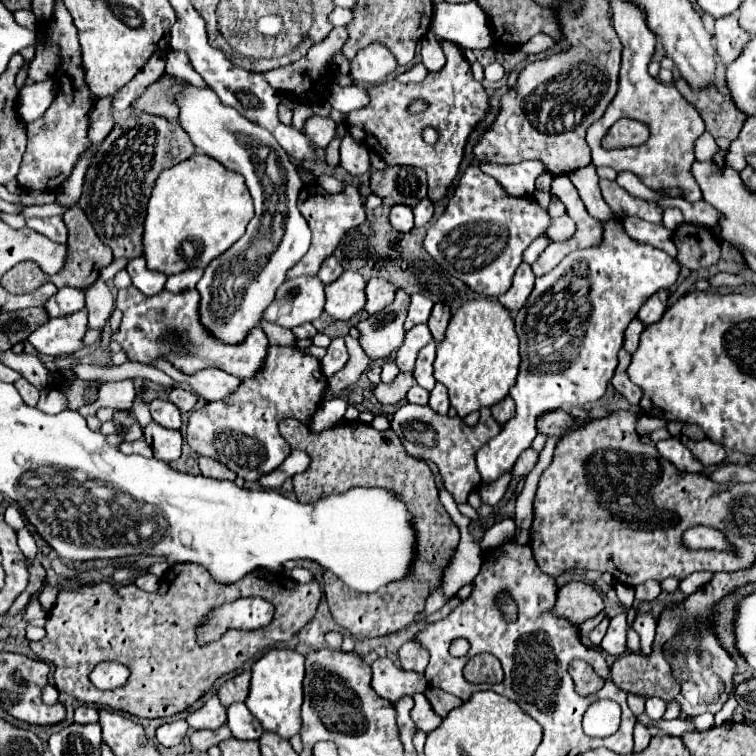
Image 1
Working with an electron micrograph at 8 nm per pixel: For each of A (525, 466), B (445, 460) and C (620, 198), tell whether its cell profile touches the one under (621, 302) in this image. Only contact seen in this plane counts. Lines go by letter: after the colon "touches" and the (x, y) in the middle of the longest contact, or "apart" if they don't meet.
A: touches (518, 457)
B: touches (477, 451)
C: touches (604, 199)

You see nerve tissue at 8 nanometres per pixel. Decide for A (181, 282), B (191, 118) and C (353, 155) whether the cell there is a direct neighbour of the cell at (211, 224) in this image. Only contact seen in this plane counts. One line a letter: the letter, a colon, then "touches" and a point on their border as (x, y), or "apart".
A: touches (186, 270)
B: touches (248, 191)
C: apart

